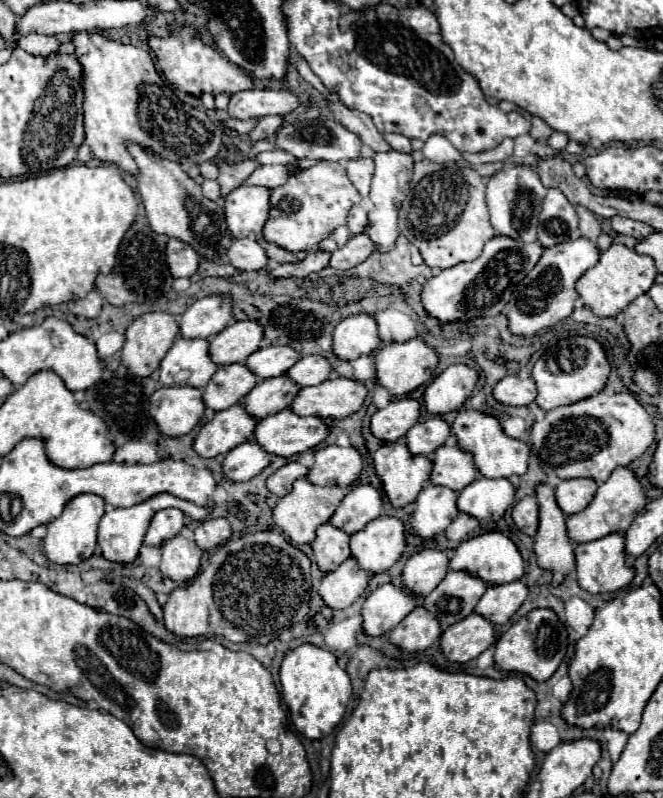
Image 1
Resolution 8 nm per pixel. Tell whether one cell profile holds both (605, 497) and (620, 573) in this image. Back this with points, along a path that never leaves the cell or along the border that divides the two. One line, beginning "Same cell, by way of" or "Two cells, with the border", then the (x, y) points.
Two cells, with the border (575, 545), (596, 541), (611, 533), (624, 534)

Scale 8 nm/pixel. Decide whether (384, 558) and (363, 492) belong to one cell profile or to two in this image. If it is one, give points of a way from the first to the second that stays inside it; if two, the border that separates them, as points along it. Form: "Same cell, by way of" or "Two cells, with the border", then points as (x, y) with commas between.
Two cells, with the border (350, 536), (364, 529), (367, 523), (374, 521), (382, 514)

